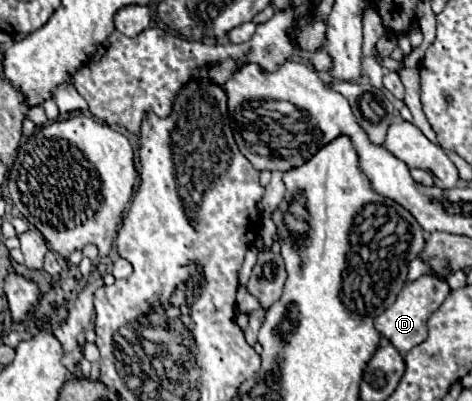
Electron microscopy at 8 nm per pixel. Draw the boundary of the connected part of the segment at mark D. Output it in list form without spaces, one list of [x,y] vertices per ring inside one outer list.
[[[423,274],[421,278],[407,282],[397,294],[393,306],[389,306],[381,316],[375,318],[375,328],[405,356],[413,346],[427,338],[427,320],[443,304],[449,294],[449,284],[441,282],[435,274]]]

